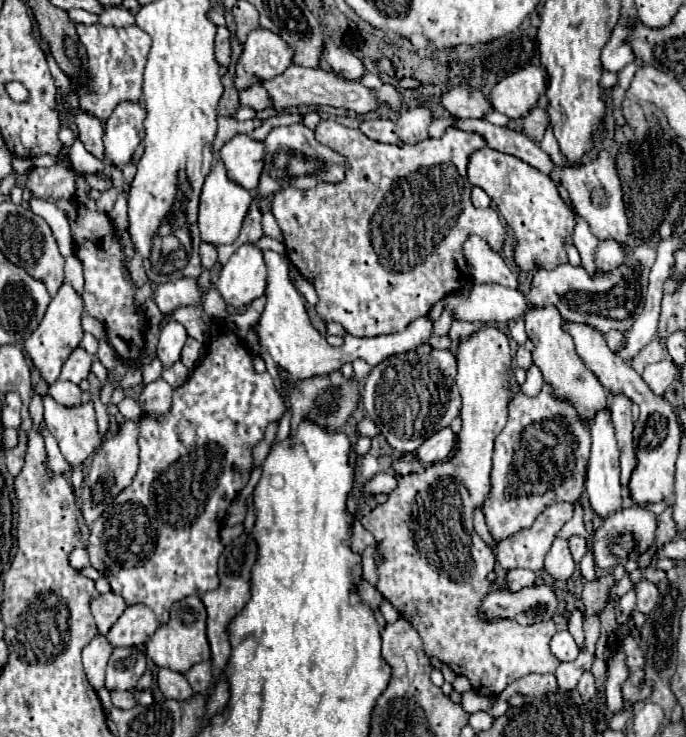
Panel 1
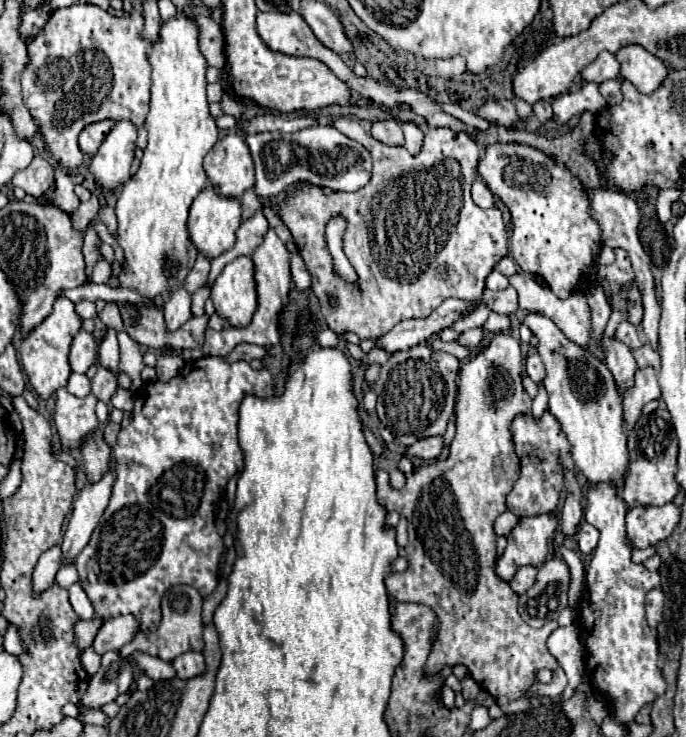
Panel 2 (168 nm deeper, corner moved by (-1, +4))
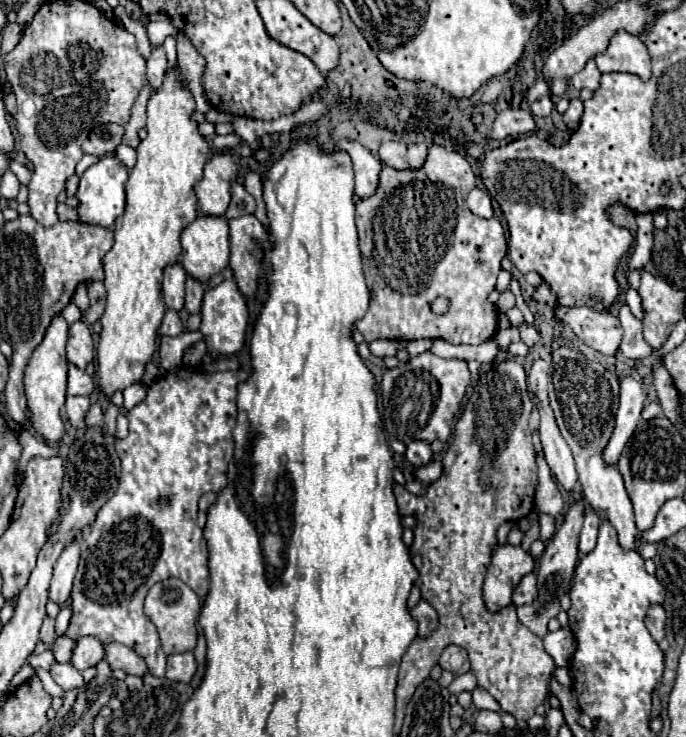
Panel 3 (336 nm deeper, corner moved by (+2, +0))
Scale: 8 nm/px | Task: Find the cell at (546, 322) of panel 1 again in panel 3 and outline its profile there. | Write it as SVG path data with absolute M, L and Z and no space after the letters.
M558 346L552 352L552 392L550 406L554 410L558 428L568 442L572 456L576 460L576 472L578 480L582 484L582 492L590 508L598 510L604 520L610 522L610 526L618 534L618 542L622 550L638 550L640 532L634 526L634 512L632 502L626 494L622 476L616 466L606 466L602 460L602 450L608 444L612 430L614 430L614 418L616 418L616 406L618 406L618 376L608 372L598 362L588 360L580 350Z

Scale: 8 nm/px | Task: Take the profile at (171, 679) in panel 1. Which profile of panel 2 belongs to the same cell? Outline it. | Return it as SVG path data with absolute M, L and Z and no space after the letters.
M135 652L133 656L135 656L137 666L139 666L151 680L155 680L155 682L159 682L159 680L171 680L171 678L177 676L171 662L165 662L165 660L161 660L161 658L153 658L153 656L141 654L141 652Z

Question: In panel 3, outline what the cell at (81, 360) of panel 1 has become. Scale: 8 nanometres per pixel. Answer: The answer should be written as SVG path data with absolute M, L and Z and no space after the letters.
M82 320L70 326L66 354L68 354L68 362L76 364L80 370L84 370L86 364L94 358L94 340L90 328Z

